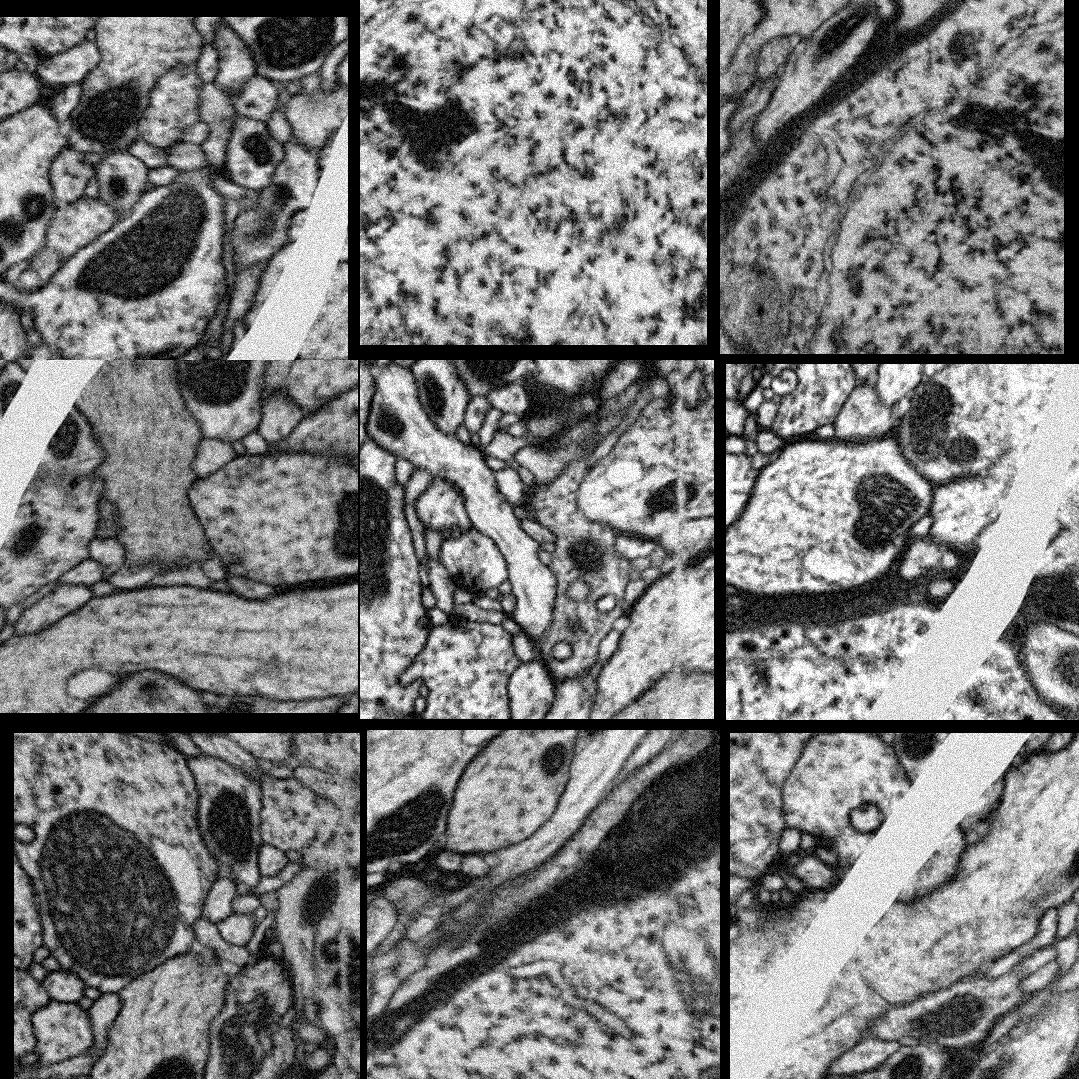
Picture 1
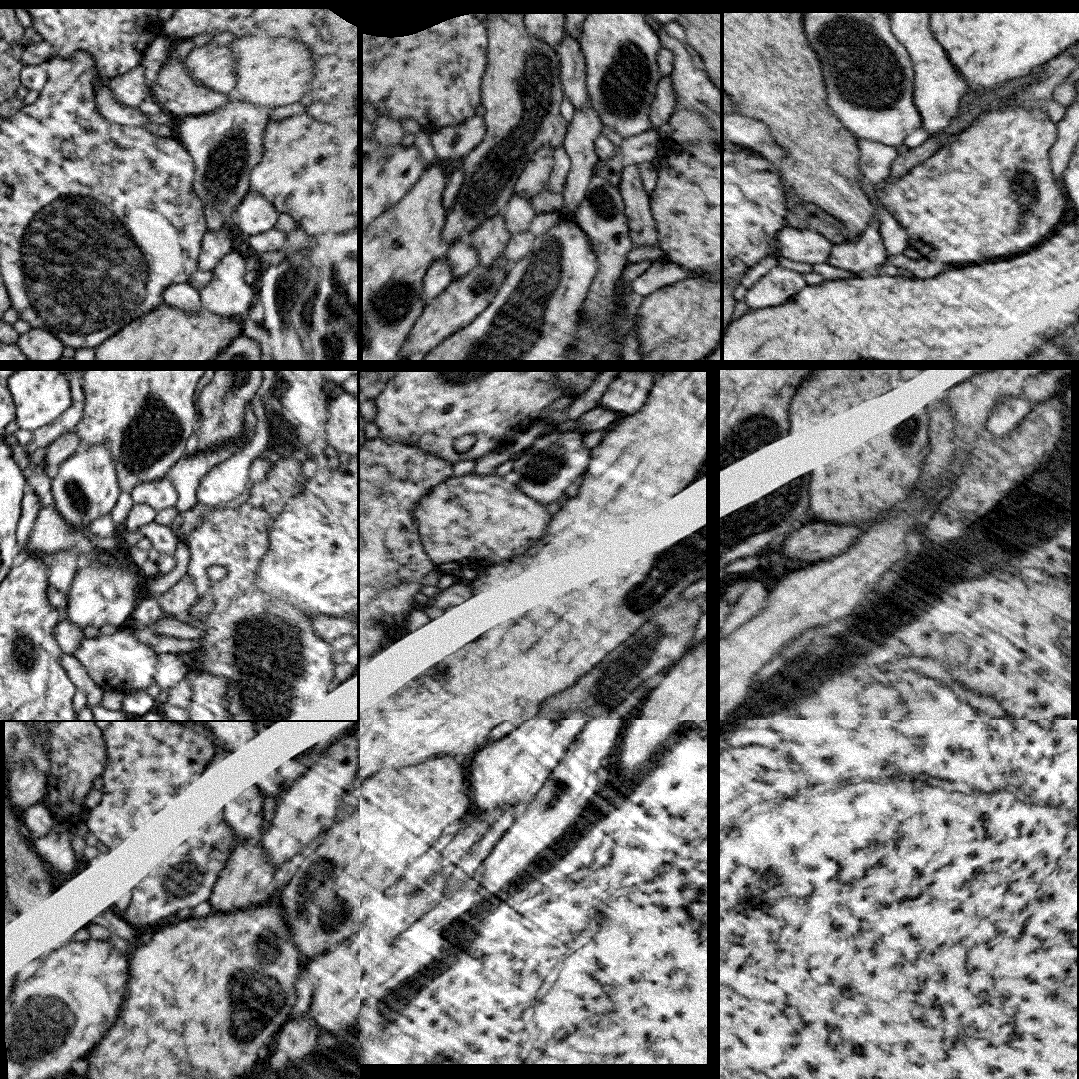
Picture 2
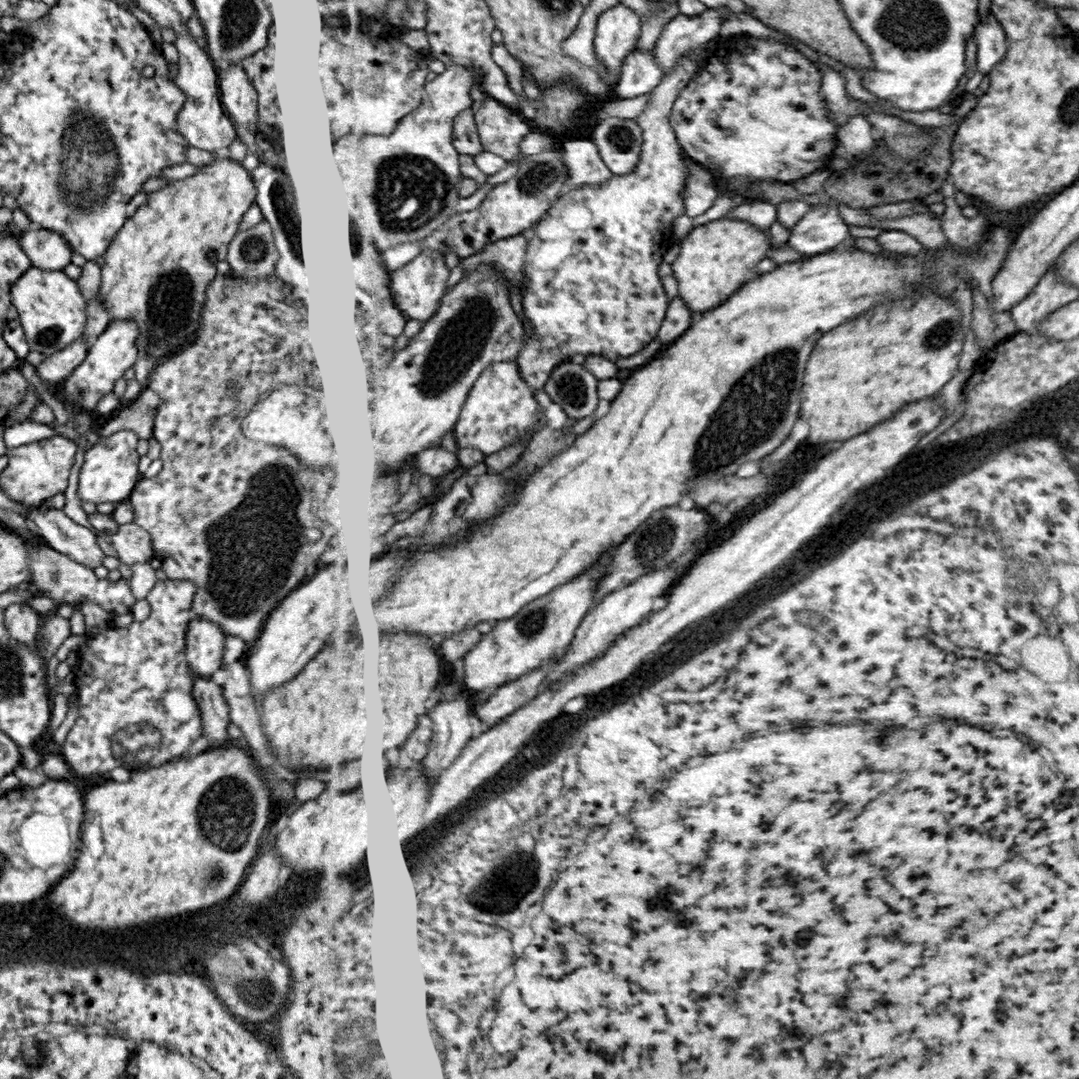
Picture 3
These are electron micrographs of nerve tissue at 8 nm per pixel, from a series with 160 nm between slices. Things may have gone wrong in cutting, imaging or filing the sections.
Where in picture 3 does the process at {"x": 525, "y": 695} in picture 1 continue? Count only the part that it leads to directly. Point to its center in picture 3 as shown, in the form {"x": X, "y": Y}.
{"x": 204, "y": 644}

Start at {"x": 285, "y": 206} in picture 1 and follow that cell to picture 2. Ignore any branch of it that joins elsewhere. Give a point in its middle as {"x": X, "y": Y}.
{"x": 638, "y": 201}

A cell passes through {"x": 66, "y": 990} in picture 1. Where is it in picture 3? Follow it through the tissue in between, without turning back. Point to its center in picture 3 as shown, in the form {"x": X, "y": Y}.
{"x": 47, "y": 250}

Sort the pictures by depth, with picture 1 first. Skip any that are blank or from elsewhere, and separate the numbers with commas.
1, 2, 3

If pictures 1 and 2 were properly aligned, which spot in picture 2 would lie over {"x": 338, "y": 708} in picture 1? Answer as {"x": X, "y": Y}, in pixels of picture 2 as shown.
{"x": 1022, "y": 378}

